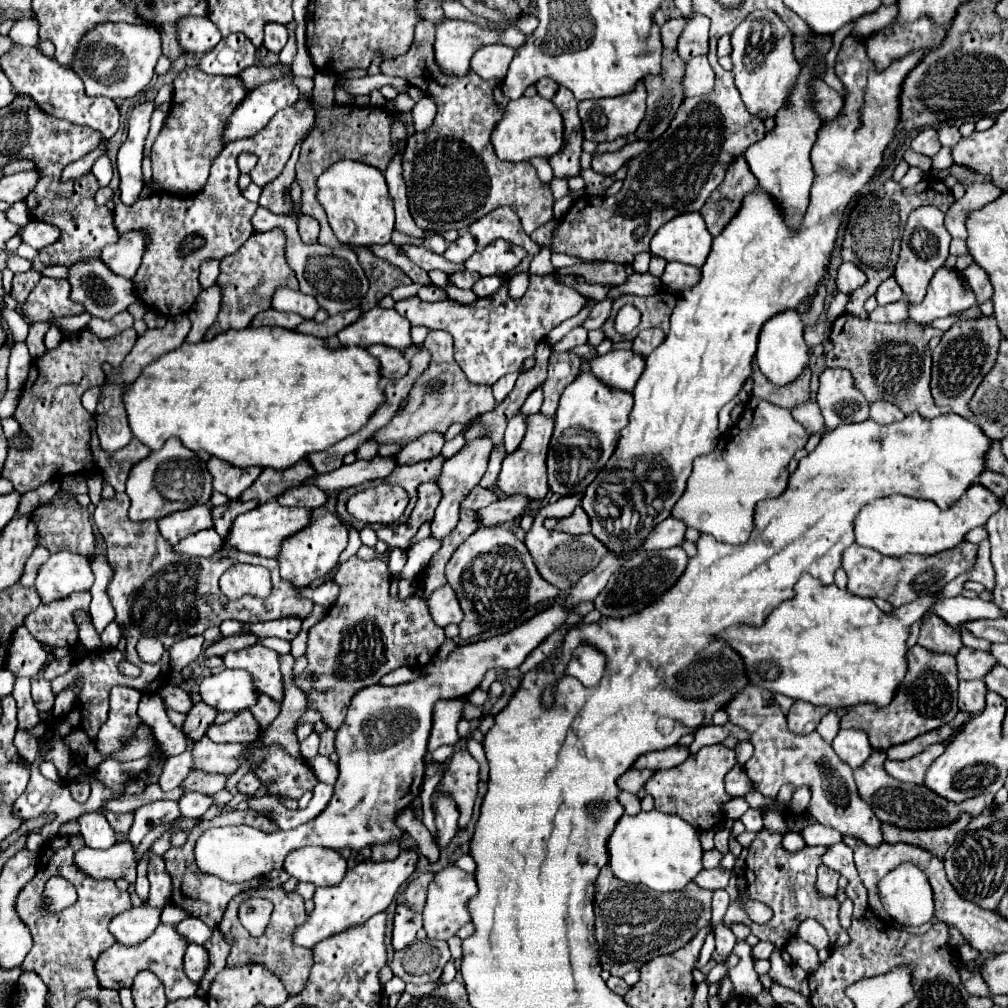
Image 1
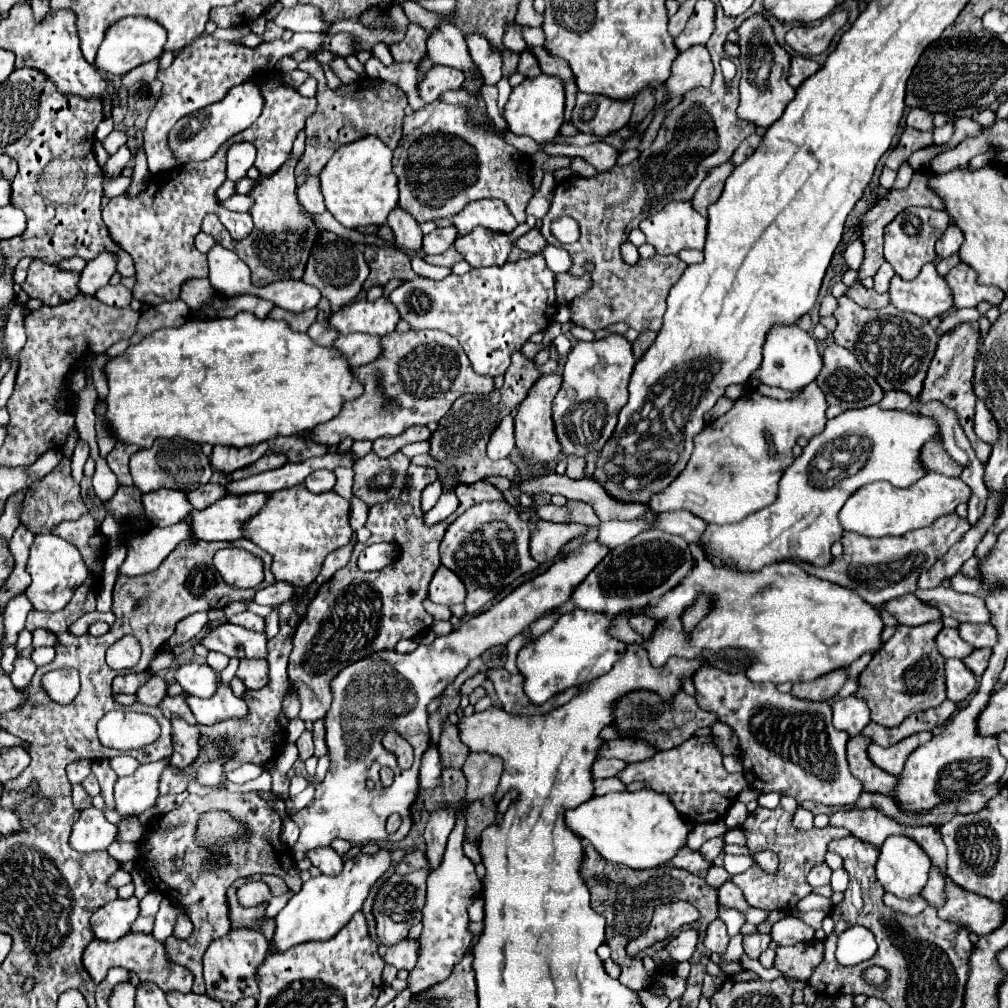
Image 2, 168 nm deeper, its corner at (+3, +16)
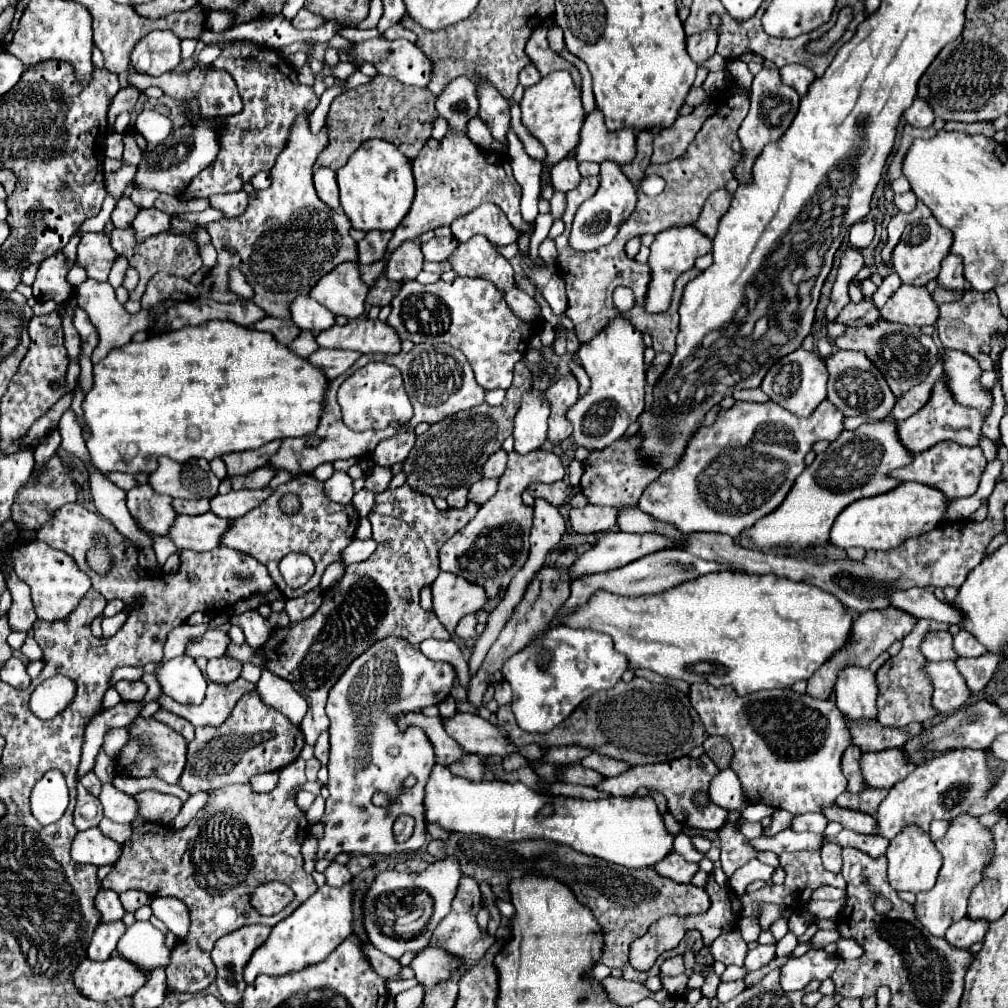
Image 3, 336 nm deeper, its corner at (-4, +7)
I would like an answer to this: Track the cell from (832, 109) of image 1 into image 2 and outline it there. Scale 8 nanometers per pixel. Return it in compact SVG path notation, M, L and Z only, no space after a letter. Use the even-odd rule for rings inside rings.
M793 56L793 58L791 58L791 68L789 68L789 78L787 78L787 82L789 82L793 88L797 88L797 84L801 84L803 80L807 80L809 74L817 72L817 68L819 68L819 64L817 64L815 60L809 60L809 58L805 58L805 56Z

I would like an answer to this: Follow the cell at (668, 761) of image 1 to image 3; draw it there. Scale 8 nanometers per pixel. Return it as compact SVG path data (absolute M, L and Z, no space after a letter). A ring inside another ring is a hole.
M590 753L580 763L584 767L588 767L588 769L594 769L594 771L602 773L604 777L616 777L616 775L620 775L620 773L624 773L624 771L630 769L630 765L626 761L616 761L612 757L604 757L600 753Z

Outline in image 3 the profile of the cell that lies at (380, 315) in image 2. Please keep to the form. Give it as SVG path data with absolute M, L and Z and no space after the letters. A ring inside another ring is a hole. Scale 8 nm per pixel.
M356 319L348 321L346 325L332 325L324 329L316 337L320 347L330 347L330 349L352 349L360 353L398 353L400 351L400 335L384 321L380 319Z

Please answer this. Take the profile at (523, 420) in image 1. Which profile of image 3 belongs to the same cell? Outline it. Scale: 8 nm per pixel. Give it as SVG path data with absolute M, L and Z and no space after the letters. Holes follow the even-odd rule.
M498 449L498 451L486 461L486 465L484 465L484 469L482 469L484 477L500 477L500 475L504 473L504 469L506 469L506 461L508 461L508 453L506 453L504 449Z

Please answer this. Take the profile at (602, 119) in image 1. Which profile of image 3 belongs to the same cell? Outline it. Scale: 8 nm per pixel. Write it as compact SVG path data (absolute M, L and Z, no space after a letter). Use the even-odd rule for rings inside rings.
M594 109L584 119L580 131L580 145L576 149L576 161L614 161L618 165L624 165L630 163L636 155L634 143L634 129L620 129L620 133L612 133L606 129L602 113Z

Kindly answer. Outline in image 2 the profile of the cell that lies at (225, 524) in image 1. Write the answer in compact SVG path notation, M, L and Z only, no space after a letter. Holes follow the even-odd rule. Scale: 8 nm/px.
M211 482L193 492L187 492L187 500L193 508L207 508L209 504L213 504L213 500L219 500L221 496L225 496L225 490Z

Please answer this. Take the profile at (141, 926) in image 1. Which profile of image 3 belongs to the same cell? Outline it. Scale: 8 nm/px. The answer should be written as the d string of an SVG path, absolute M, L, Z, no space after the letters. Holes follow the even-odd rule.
M112 921L110 925L104 925L100 923L94 931L94 937L90 941L90 947L88 947L88 957L94 959L94 961L106 961L114 955L116 951L116 945L120 941L120 937L124 935L126 931L126 925L124 921Z

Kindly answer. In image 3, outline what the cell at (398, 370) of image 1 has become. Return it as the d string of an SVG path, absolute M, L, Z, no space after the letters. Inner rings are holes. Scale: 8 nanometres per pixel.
M318 349L316 353L312 353L312 355L308 357L308 361L310 361L312 365L316 365L316 367L318 367L318 365L324 367L322 371L328 373L330 379L334 379L334 377L346 373L346 371L348 371L356 361L358 361L360 355L362 355L362 353L356 353L356 351Z

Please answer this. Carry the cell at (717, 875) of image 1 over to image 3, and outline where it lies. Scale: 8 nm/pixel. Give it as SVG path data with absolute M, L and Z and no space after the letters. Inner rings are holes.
M670 853L668 857L664 857L664 861L660 861L656 867L654 867L656 873L660 873L662 877L668 877L672 881L678 881L678 883L690 883L692 877L696 875L698 871L698 863L688 863L684 861L684 857L680 857L678 853Z

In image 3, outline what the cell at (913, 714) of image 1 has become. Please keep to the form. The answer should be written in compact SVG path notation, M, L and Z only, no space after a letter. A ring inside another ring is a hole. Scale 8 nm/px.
M920 619L918 625L910 635L902 639L902 649L898 655L890 657L878 671L876 671L876 685L878 685L878 723L888 729L900 729L912 721L928 721L938 715L936 707L932 705L932 679L924 671L926 657L920 653L920 641L924 633L930 631L948 631L946 623L936 623L928 619Z

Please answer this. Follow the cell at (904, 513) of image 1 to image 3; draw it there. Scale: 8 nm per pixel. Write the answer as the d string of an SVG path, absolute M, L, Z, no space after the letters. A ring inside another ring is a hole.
M902 483L900 487L870 497L860 499L848 505L832 527L832 545L846 549L846 547L862 547L862 549L894 549L904 539L920 537L932 529L936 529L944 521L944 513L948 511L948 497L940 493L940 489L932 489L930 485L920 483Z

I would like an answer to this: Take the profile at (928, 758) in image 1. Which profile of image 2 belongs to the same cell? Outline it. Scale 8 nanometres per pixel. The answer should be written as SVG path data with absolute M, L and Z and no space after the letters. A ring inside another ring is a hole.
M917 732L917 734L893 744L893 746L887 746L887 748L883 748L879 744L869 744L867 754L869 754L869 760L873 760L873 764L877 768L881 768L881 770L885 770L889 774L899 774L905 760L907 760L907 756L915 748L919 748L921 744L929 742L931 738L933 738L931 732Z

